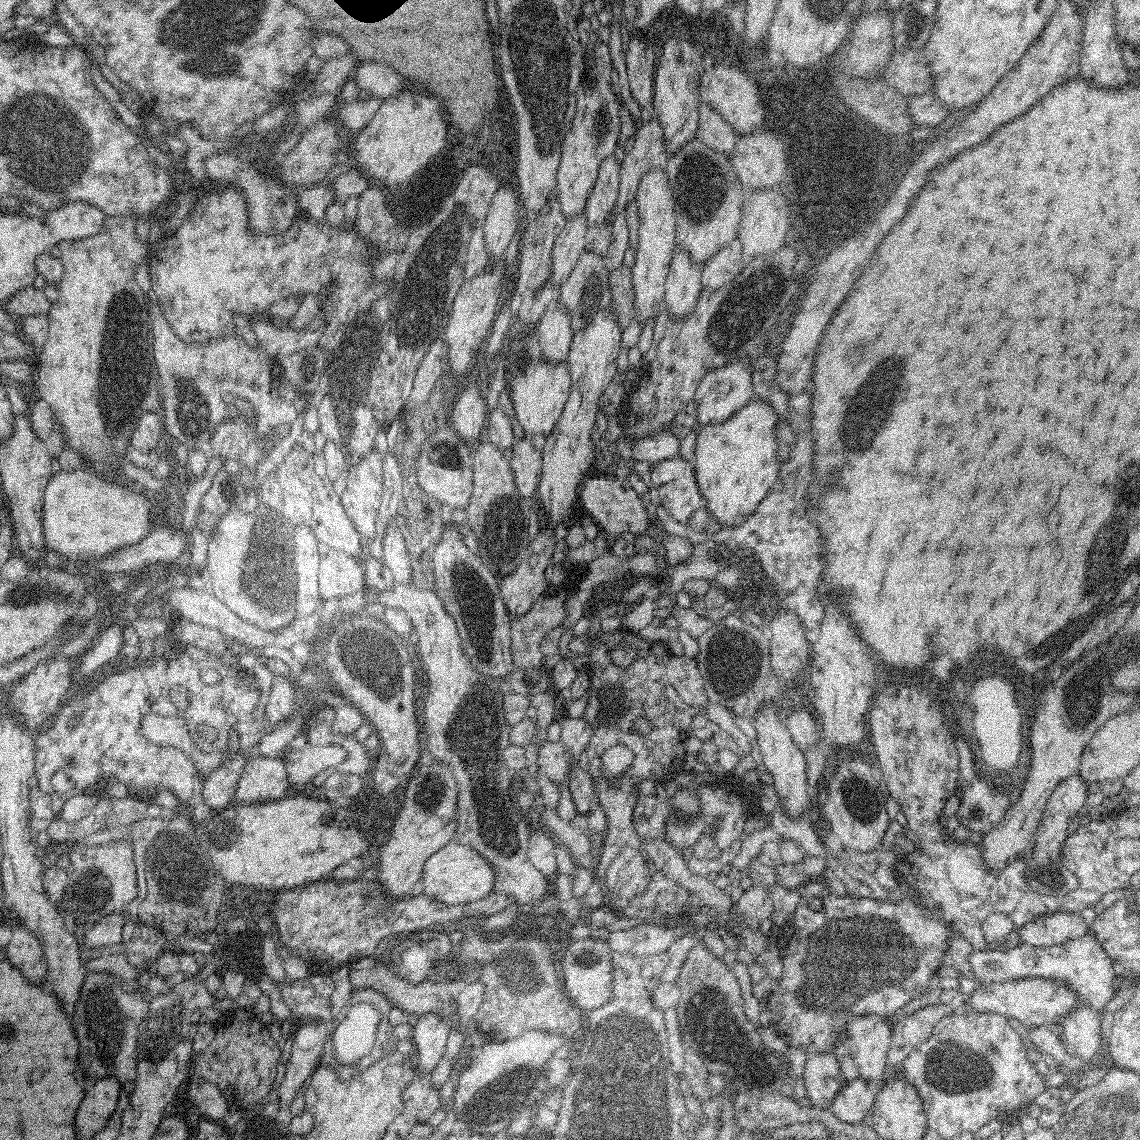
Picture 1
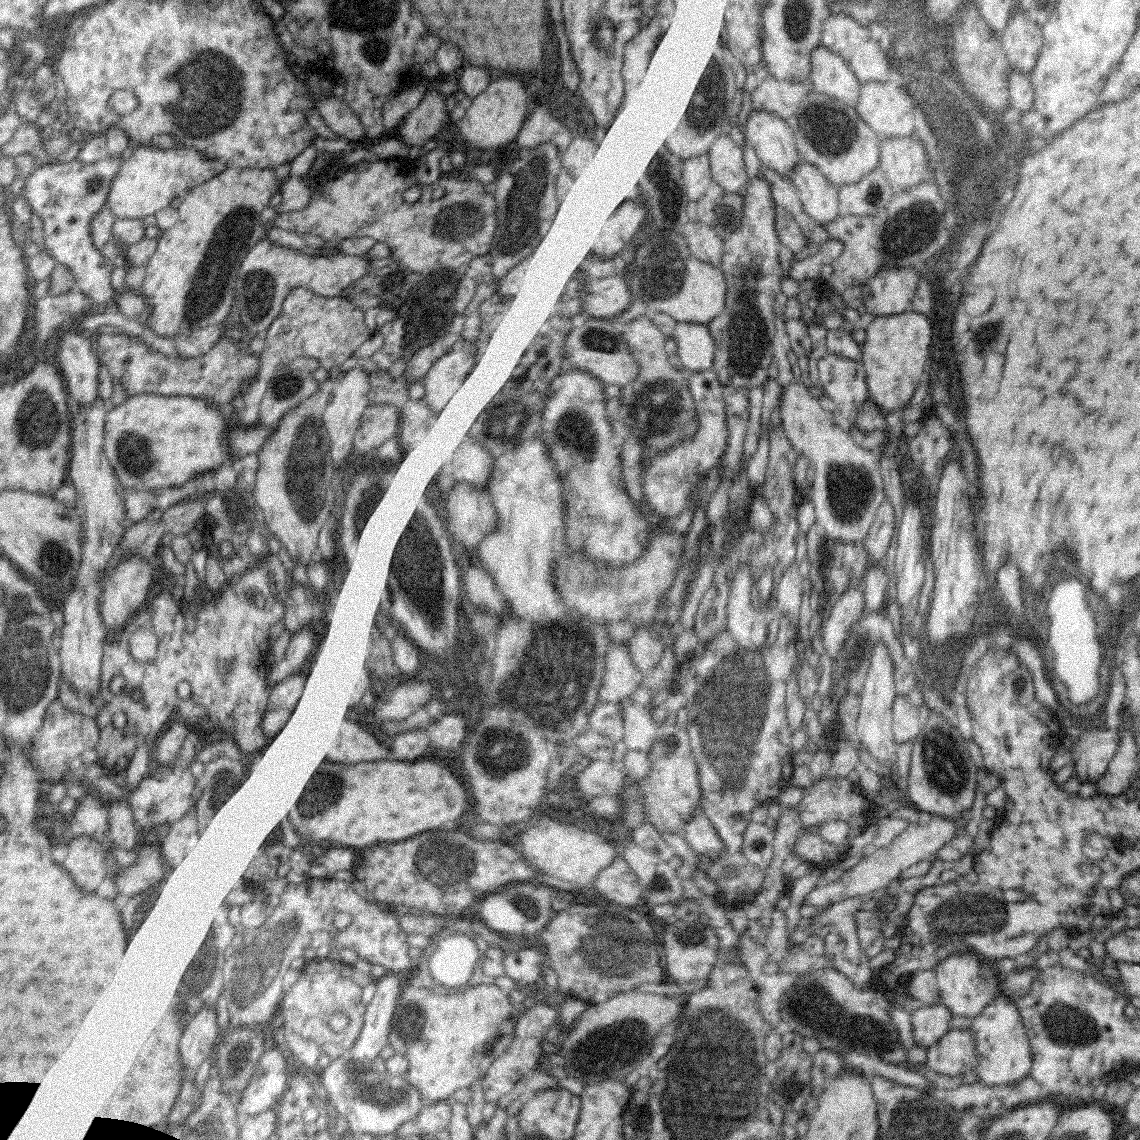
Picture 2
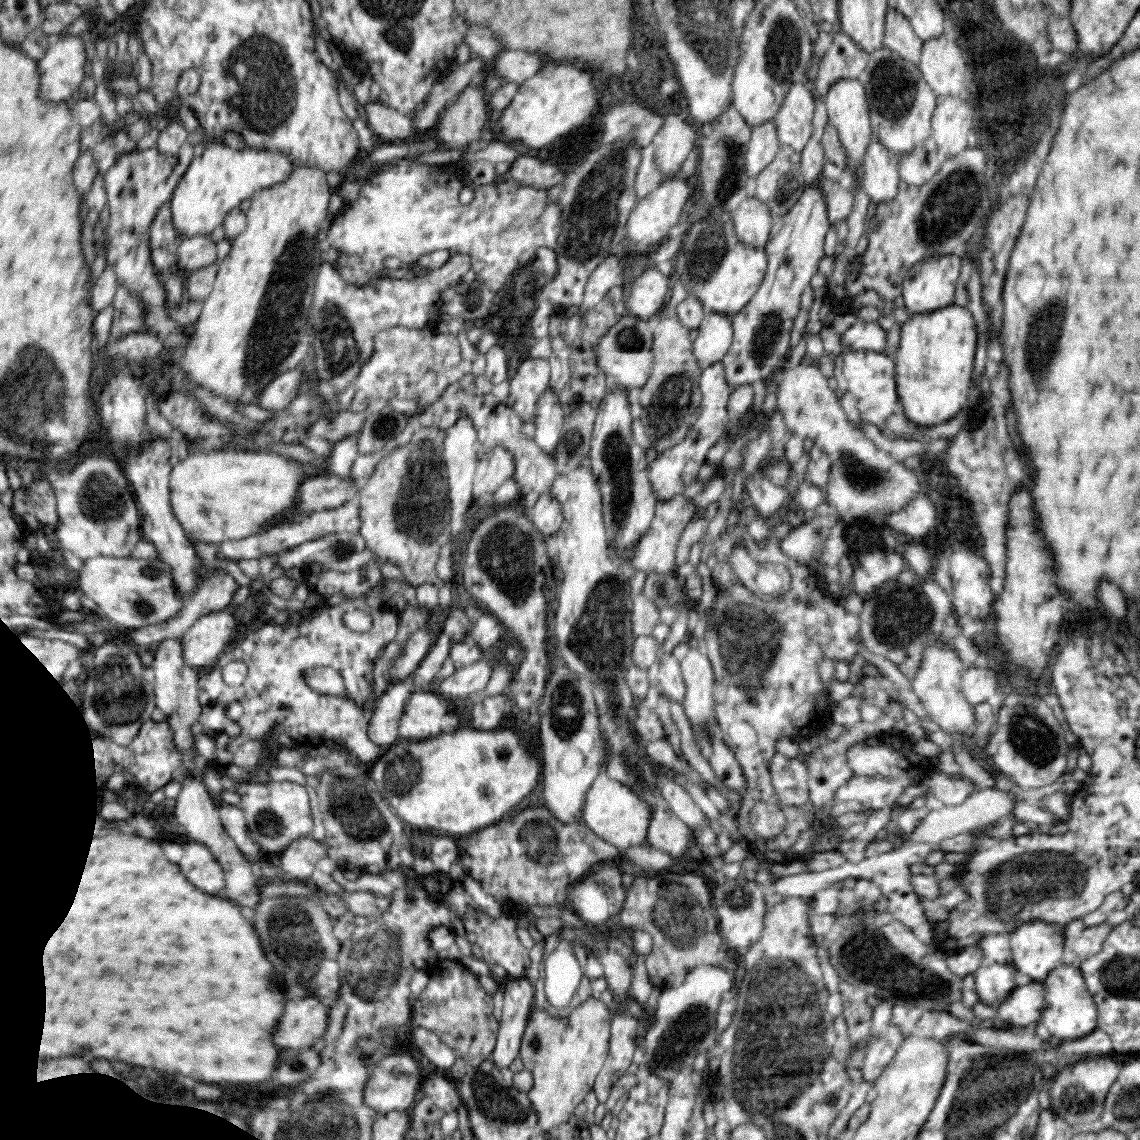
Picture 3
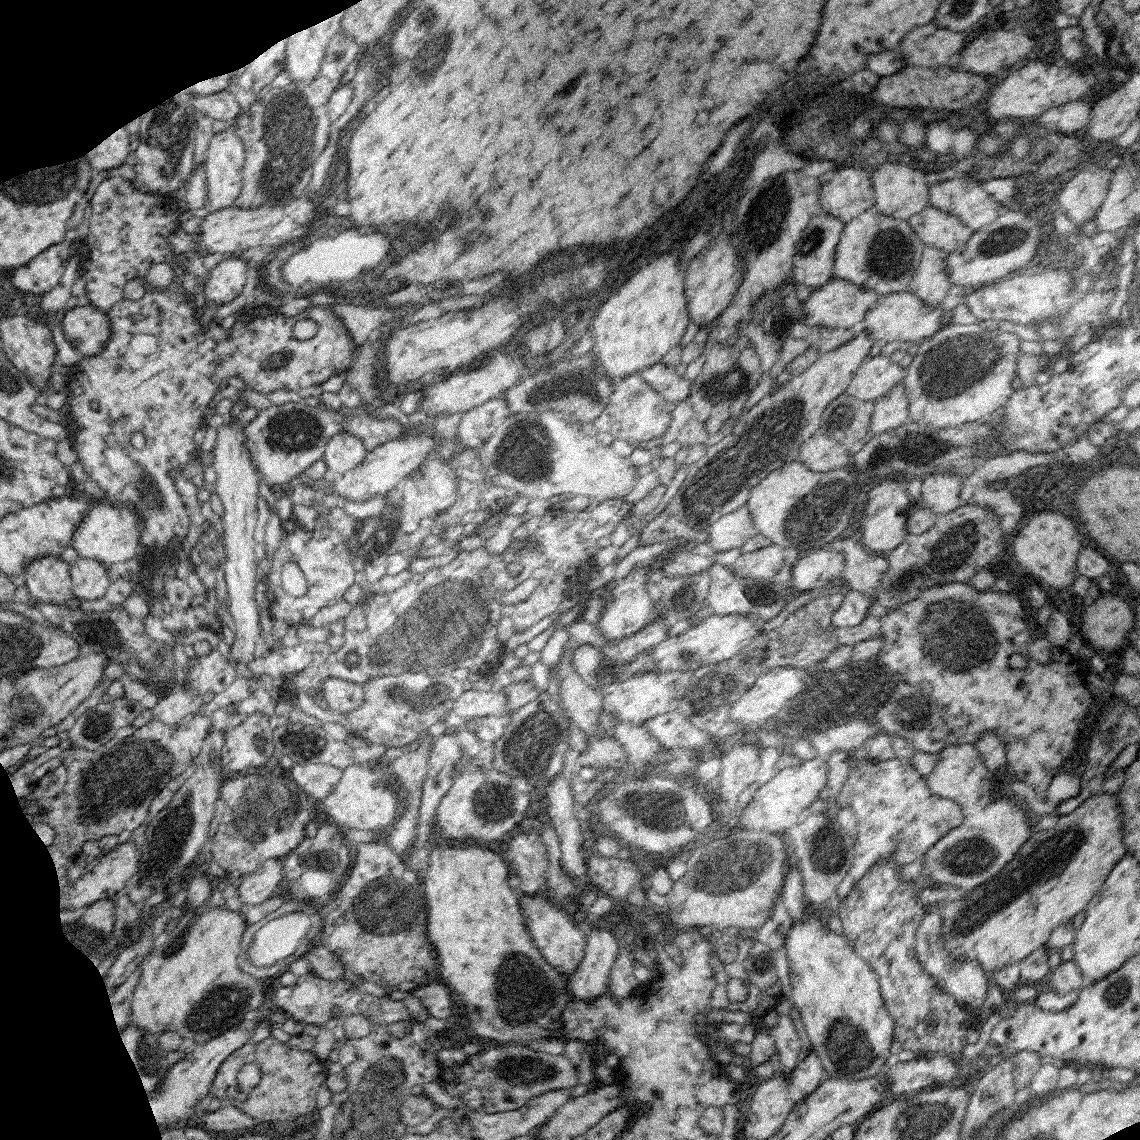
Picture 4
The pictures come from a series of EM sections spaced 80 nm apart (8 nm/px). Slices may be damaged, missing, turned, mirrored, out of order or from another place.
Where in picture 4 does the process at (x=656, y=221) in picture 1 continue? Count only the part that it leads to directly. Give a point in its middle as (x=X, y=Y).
(x=901, y=316)

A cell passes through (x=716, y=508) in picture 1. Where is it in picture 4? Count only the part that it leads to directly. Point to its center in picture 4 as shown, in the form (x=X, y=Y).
(x=645, y=319)

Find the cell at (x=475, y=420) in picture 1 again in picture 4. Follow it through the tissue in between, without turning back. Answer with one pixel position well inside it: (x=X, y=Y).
(x=819, y=568)

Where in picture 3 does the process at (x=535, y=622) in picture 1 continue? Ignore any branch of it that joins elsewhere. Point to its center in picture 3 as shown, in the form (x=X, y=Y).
(x=658, y=548)

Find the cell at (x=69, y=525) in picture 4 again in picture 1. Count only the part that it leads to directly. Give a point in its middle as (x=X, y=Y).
(x=899, y=1116)

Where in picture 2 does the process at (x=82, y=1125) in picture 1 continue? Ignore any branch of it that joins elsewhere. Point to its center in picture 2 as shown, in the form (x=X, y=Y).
(x=200, y=1039)

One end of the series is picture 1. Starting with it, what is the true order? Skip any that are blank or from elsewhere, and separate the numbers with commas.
1, 3, 2, 4

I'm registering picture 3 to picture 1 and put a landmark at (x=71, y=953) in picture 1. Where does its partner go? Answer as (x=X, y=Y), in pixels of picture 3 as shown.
(x=252, y=881)

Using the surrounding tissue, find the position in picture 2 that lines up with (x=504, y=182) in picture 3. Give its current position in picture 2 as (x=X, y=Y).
(x=446, y=185)

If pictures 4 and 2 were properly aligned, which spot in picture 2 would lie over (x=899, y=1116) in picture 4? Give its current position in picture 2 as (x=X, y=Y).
(x=54, y=430)

